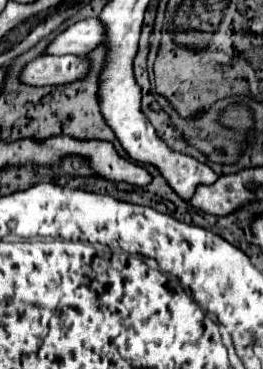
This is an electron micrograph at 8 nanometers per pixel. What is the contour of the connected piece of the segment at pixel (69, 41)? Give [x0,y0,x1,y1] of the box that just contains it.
[44,18,104,56]

